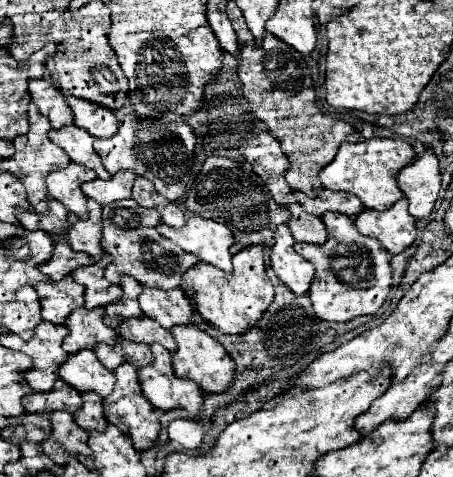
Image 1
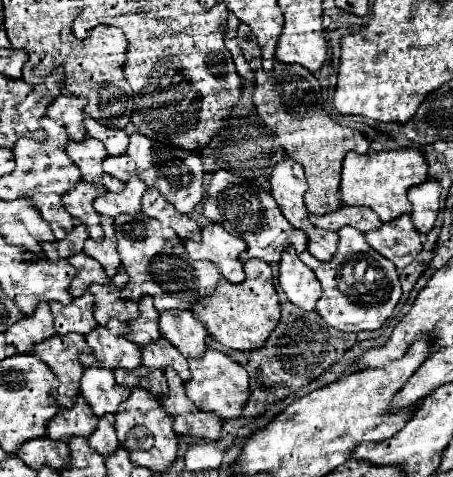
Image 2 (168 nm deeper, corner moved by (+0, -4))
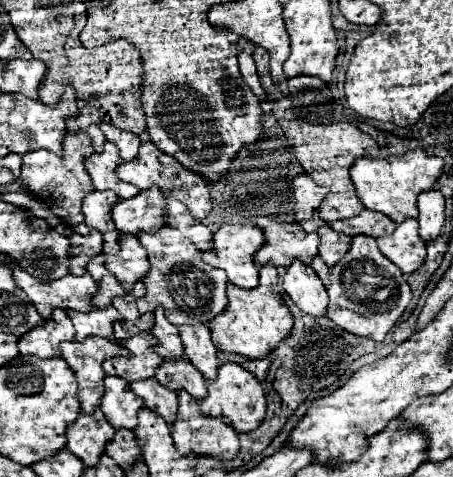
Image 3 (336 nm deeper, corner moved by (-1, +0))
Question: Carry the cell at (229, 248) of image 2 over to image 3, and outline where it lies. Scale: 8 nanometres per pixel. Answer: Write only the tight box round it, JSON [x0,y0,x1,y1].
[202,224,264,288]

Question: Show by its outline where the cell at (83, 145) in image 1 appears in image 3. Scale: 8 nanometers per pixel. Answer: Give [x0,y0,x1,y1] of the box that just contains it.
[84,142,140,198]

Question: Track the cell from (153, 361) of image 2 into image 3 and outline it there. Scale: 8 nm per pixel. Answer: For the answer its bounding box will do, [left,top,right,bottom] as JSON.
[154,358,206,400]

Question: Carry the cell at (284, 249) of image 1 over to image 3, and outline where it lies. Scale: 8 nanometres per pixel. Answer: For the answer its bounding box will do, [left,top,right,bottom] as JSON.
[284,260,328,316]

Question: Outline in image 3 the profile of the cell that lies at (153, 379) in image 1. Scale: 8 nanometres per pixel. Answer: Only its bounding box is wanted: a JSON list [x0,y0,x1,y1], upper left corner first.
[170,392,240,460]

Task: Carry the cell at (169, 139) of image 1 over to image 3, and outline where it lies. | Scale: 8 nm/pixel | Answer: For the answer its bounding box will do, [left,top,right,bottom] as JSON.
[116,142,212,220]

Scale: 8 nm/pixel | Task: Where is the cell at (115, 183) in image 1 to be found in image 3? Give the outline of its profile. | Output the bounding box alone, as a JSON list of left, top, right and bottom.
[112,188,166,234]

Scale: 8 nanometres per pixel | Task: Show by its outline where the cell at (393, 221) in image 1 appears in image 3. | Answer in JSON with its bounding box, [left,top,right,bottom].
[378,218,426,274]

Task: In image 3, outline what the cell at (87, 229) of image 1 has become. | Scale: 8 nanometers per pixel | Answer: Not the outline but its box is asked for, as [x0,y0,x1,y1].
[100,234,150,290]

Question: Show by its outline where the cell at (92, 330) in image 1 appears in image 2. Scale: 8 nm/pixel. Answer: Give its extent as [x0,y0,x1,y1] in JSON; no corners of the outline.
[81,320,141,370]

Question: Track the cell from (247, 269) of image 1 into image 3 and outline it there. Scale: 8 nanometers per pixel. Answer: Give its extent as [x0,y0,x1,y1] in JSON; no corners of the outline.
[210,266,292,358]

